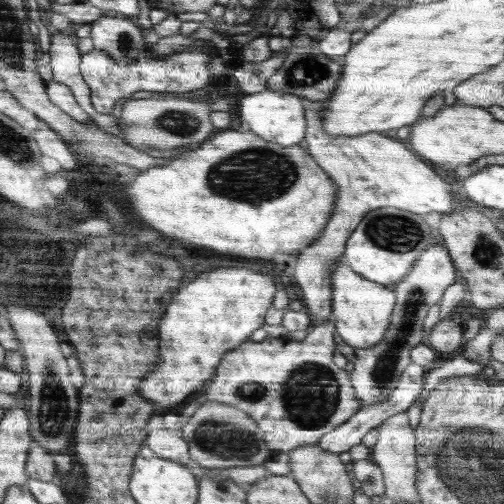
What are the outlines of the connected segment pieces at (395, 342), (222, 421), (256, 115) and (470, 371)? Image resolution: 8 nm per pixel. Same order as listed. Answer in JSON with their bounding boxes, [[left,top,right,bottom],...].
[[351,242,456,406],[180,402,275,469],[236,90,307,147],[421,354,484,404]]

